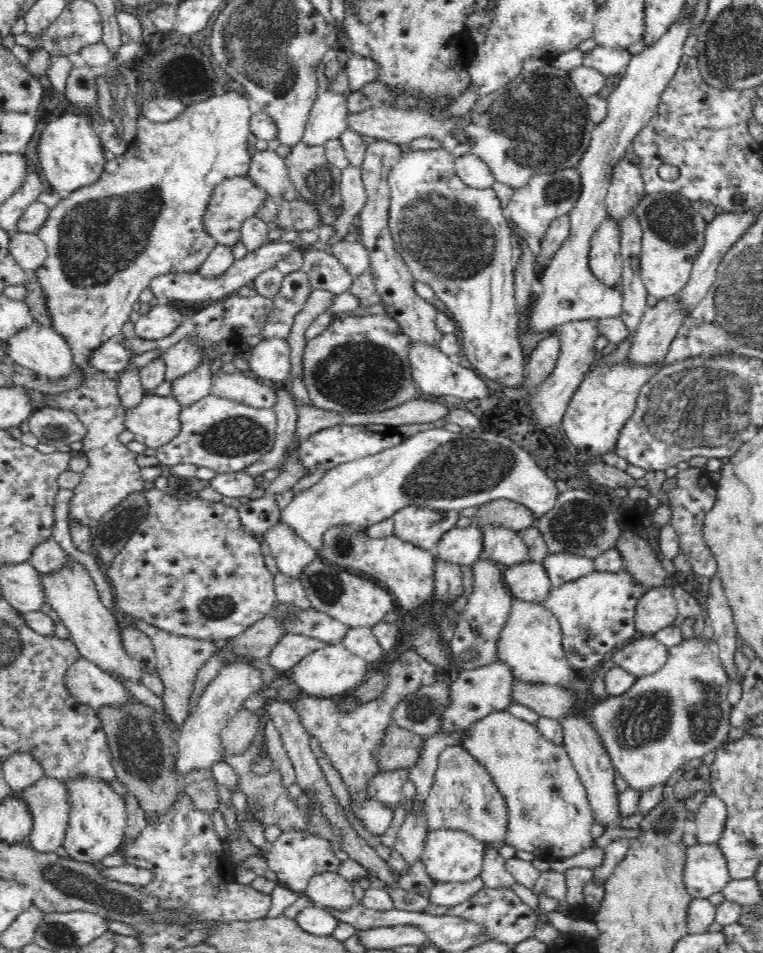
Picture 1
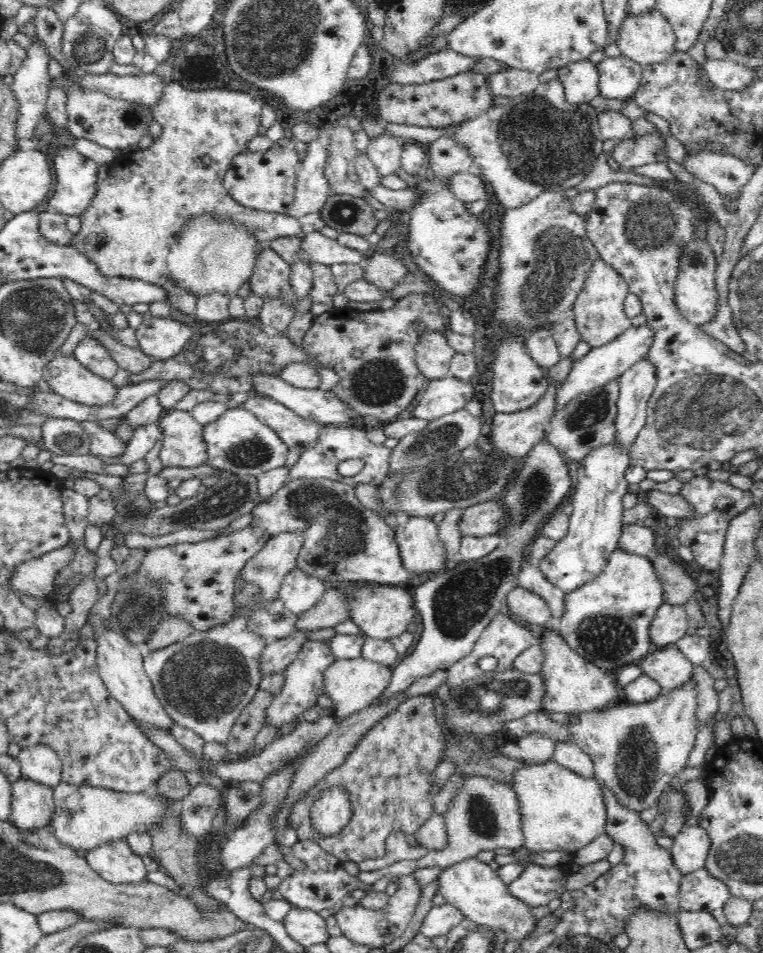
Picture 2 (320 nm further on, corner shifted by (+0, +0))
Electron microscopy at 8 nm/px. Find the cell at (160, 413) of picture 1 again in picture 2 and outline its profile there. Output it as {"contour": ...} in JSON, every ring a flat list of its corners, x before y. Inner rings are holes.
{"contour":[[170,410,162,415,157,423,163,434,163,445,160,452,160,461,164,467,178,467,196,469,206,464,208,459,208,445,204,441,204,425,196,422,189,412]]}

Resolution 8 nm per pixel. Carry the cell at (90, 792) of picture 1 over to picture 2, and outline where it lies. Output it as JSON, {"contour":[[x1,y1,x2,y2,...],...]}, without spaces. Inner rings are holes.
{"contour":[[126,839,90,850,85,858,92,870,110,883,136,885,147,882,148,870,142,856,131,850]]}

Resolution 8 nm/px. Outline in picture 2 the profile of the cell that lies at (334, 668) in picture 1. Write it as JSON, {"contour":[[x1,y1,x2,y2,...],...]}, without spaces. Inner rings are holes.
{"contour":[[364,657,332,662,324,672,324,693,333,700,334,718,339,722,344,717,368,708,378,700,390,684,392,670,393,667,366,660]]}

